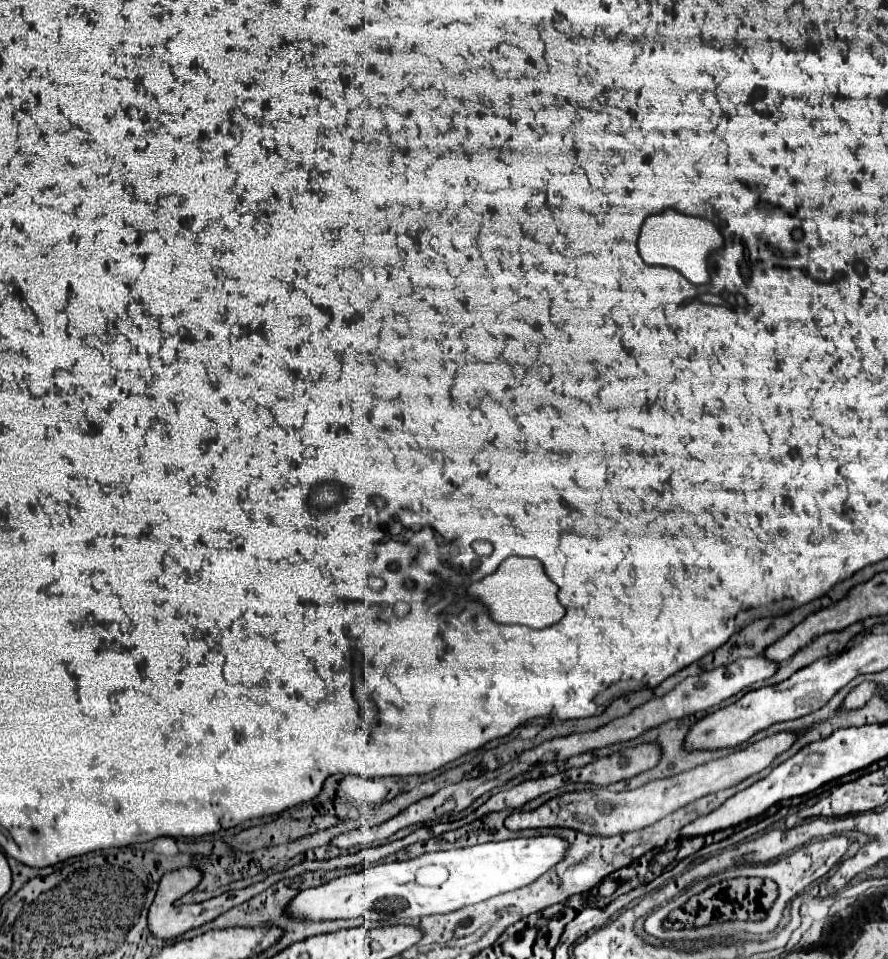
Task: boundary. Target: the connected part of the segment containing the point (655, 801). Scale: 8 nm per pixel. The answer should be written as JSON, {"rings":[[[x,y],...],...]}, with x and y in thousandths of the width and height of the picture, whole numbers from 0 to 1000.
{"rings":[[[876,763],[872,767],[865,767],[865,770],[858,770],[849,776],[845,776],[838,782],[831,782],[815,790],[784,799],[777,805],[768,805],[768,807],[745,811],[745,813],[734,813],[716,824],[703,824],[703,826],[669,824],[667,830],[660,834],[644,834],[640,838],[631,838],[631,834],[624,832],[599,847],[577,847],[570,853],[568,861],[572,865],[631,861],[631,863],[644,863],[644,865],[651,865],[651,868],[658,868],[664,872],[680,872],[680,874],[703,870],[703,868],[714,868],[714,865],[727,863],[727,861],[745,855],[750,849],[757,849],[757,847],[775,840],[777,836],[788,834],[791,830],[824,822],[824,820],[838,815],[842,809],[858,805],[860,801],[865,801],[872,795],[874,788],[890,782],[896,772],[899,772],[896,763]]]}

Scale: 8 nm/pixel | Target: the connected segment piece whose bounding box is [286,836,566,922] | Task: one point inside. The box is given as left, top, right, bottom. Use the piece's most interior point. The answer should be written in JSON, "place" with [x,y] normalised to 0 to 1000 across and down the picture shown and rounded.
{"place":[494,920]}

